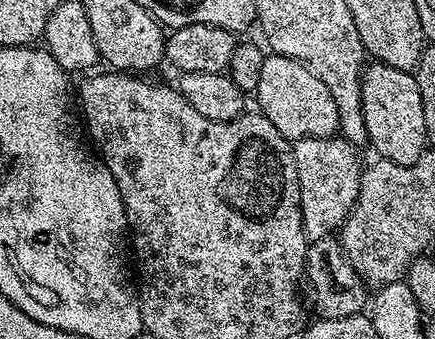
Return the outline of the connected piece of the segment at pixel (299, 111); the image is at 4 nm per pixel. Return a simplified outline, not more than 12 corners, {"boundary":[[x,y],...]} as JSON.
{"boundary":[[264,56],[258,112],[294,143],[339,133],[329,87]]}

